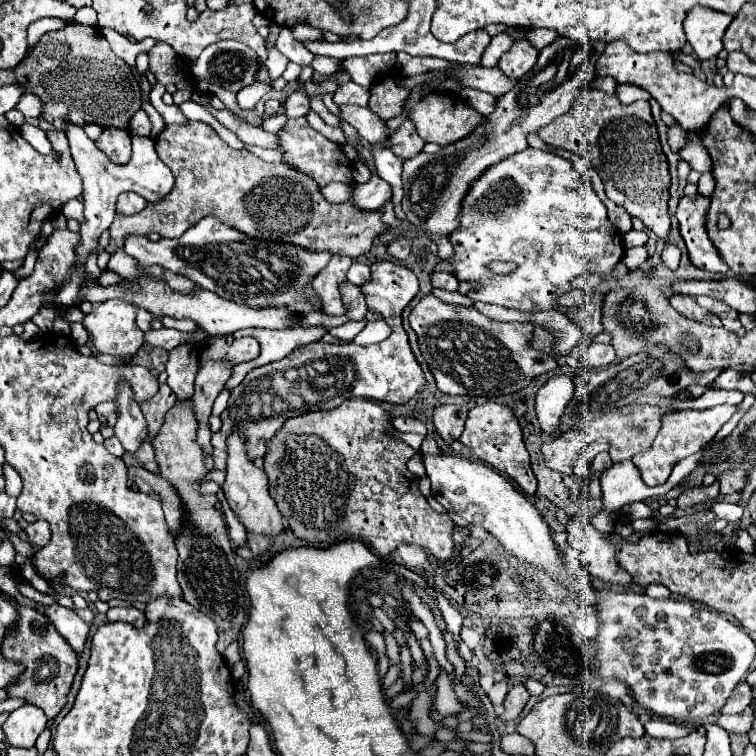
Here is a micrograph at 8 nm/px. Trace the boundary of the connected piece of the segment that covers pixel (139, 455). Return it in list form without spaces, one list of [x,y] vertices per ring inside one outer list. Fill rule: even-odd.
[[[143,443],[137,449],[137,453],[125,453],[121,459],[125,461],[127,467],[143,467],[149,473],[159,473],[157,463],[153,461],[153,447],[151,447],[151,443]]]

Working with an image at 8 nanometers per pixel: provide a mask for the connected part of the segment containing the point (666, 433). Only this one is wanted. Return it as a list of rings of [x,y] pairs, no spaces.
[[[717,405],[705,411],[673,411],[665,415],[663,427],[655,437],[653,447],[647,453],[635,457],[635,465],[641,473],[643,482],[650,487],[665,483],[674,465],[681,459],[701,451],[701,447],[709,443],[735,413],[737,413],[737,405]]]

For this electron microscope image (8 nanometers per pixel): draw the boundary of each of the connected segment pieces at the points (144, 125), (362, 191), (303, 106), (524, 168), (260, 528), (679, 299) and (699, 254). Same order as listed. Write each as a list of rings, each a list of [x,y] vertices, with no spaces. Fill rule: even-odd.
[[[139,109],[131,121],[129,121],[129,133],[131,135],[149,135],[151,133],[151,123],[149,123],[149,117],[143,109]]]
[[[371,177],[369,183],[355,185],[351,195],[351,205],[359,211],[379,211],[381,205],[391,197],[391,187],[379,177]]]
[[[293,93],[285,105],[283,105],[283,115],[287,119],[295,119],[301,117],[309,111],[309,97],[305,97],[305,93]]]
[[[529,147],[529,149],[525,149],[525,151],[517,153],[517,155],[511,155],[511,157],[503,159],[503,161],[491,165],[489,169],[485,169],[483,175],[473,181],[473,187],[471,187],[471,189],[467,191],[467,195],[463,197],[459,217],[461,217],[461,219],[459,219],[459,227],[449,235],[449,241],[451,241],[453,249],[455,249],[455,255],[449,259],[449,263],[453,265],[453,275],[457,277],[457,281],[471,281],[471,283],[477,283],[477,291],[475,291],[475,293],[477,293],[479,301],[495,303],[495,305],[509,307],[509,309],[533,311],[533,313],[535,313],[535,311],[551,311],[551,309],[557,309],[557,305],[559,305],[557,299],[559,299],[563,293],[567,293],[567,291],[573,289],[571,281],[573,281],[575,277],[583,275],[585,271],[589,271],[589,273],[609,273],[609,271],[613,271],[613,267],[623,259],[623,253],[625,253],[621,233],[611,225],[611,221],[609,221],[609,217],[607,217],[607,209],[605,209],[605,205],[601,203],[601,199],[597,197],[597,193],[593,191],[589,177],[579,175],[567,159],[563,159],[563,157],[555,155],[555,153],[547,153],[547,151],[533,149],[533,147]],[[493,261],[511,261],[511,263],[515,263],[517,267],[515,267],[515,271],[511,271],[511,273],[499,275],[499,273],[493,273],[493,271],[489,269],[489,263],[493,263]]]
[[[239,433],[227,435],[227,469],[225,469],[225,475],[227,475],[225,483],[223,483],[225,497],[229,501],[229,507],[235,511],[239,521],[245,525],[245,529],[251,533],[265,533],[269,537],[275,537],[285,527],[283,517],[281,517],[273,497],[269,495],[267,473],[263,469],[255,467],[255,463],[249,459],[247,449],[245,449],[245,441]]]
[[[673,295],[671,299],[671,305],[685,317],[689,319],[695,319],[695,321],[701,321],[705,325],[711,325],[711,327],[721,327],[721,321],[717,315],[709,313],[707,309],[701,309],[695,301],[695,297],[689,297],[689,295]]]
[[[695,193],[691,197],[687,197],[687,195],[681,197],[679,209],[677,209],[679,229],[681,229],[681,235],[689,249],[691,263],[701,269],[725,275],[729,271],[729,267],[721,259],[719,251],[711,243],[707,229],[705,229],[707,209],[709,209],[709,197],[701,195],[701,193]]]

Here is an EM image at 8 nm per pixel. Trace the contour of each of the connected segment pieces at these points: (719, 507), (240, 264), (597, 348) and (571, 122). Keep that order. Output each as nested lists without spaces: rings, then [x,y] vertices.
[[[713,501],[709,507],[711,513],[715,513],[717,519],[725,519],[725,521],[741,521],[743,517],[743,507],[737,503],[727,503],[727,501]]]
[[[205,217],[179,239],[149,241],[145,235],[127,235],[123,251],[145,265],[161,265],[173,273],[185,275],[207,291],[249,307],[263,307],[265,303],[287,305],[301,297],[301,289],[331,261],[331,253],[305,253],[293,245],[275,245],[267,241],[249,239],[235,229],[229,229],[215,217]]]
[[[591,343],[587,353],[583,355],[583,361],[591,367],[591,369],[599,369],[605,367],[609,363],[615,361],[615,349],[613,345],[605,345],[605,343]]]
[[[591,89],[577,97],[577,105],[573,105],[565,117],[559,117],[557,121],[545,125],[545,129],[539,129],[539,137],[553,147],[587,159],[587,163],[603,179],[607,197],[625,207],[631,217],[641,219],[659,239],[667,241],[671,229],[667,213],[671,175],[649,101],[623,105],[615,95]]]

